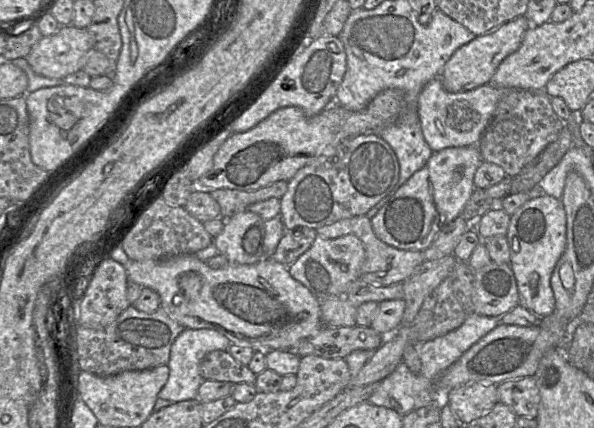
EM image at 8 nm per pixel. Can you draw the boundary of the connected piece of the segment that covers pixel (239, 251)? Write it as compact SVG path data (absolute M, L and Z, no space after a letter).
M245 210L225 220L224 229L213 243L230 264L250 265L263 258L264 238L265 221L256 213Z

